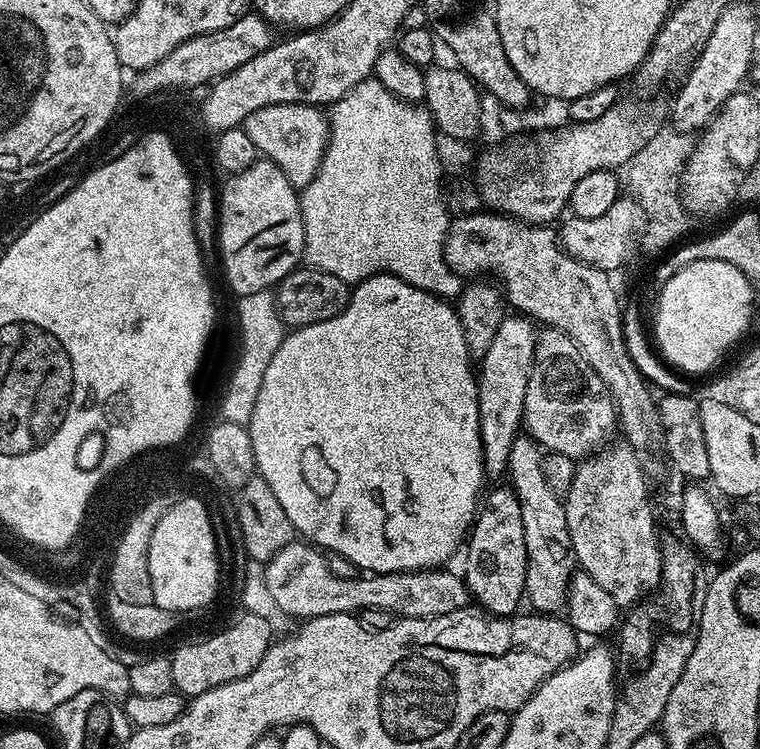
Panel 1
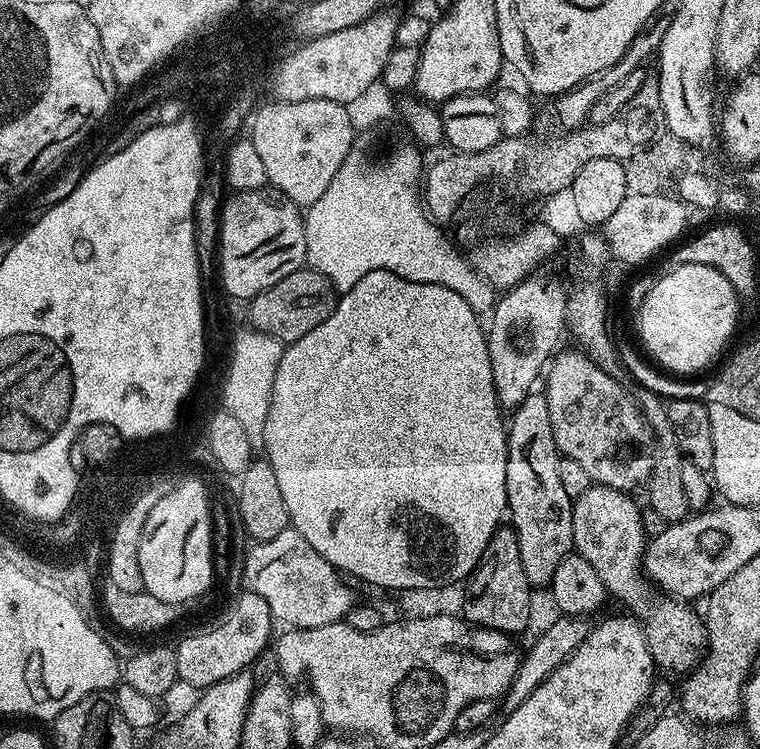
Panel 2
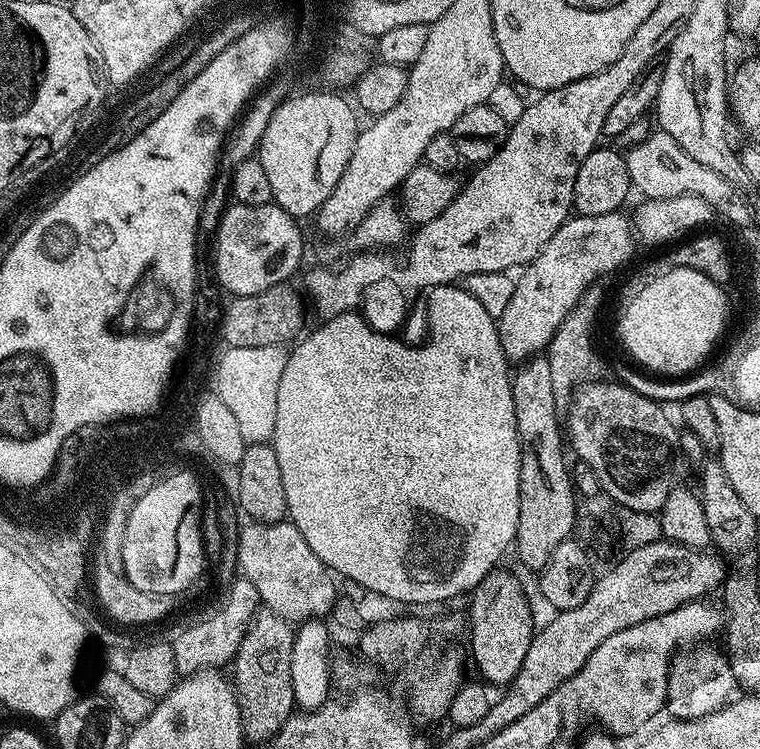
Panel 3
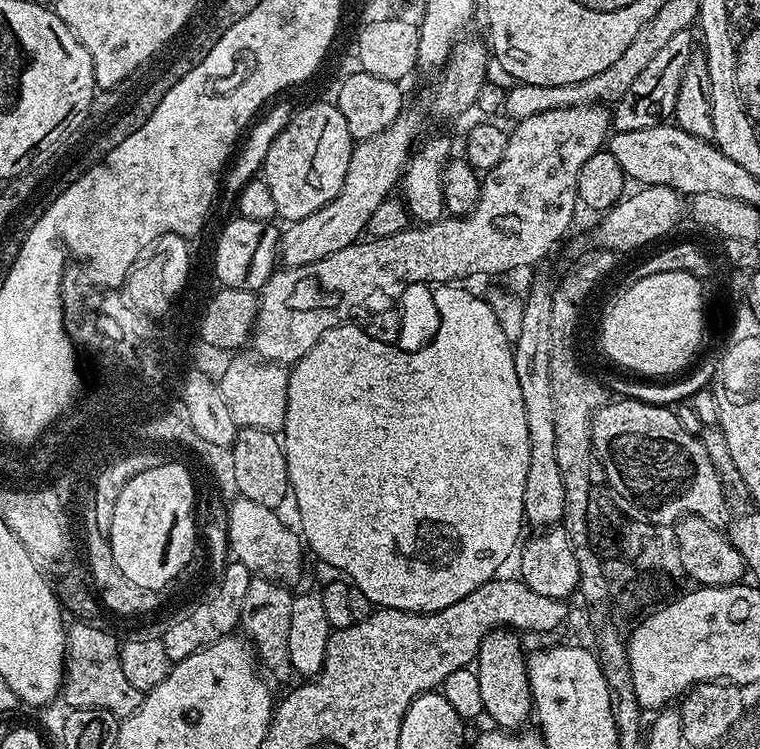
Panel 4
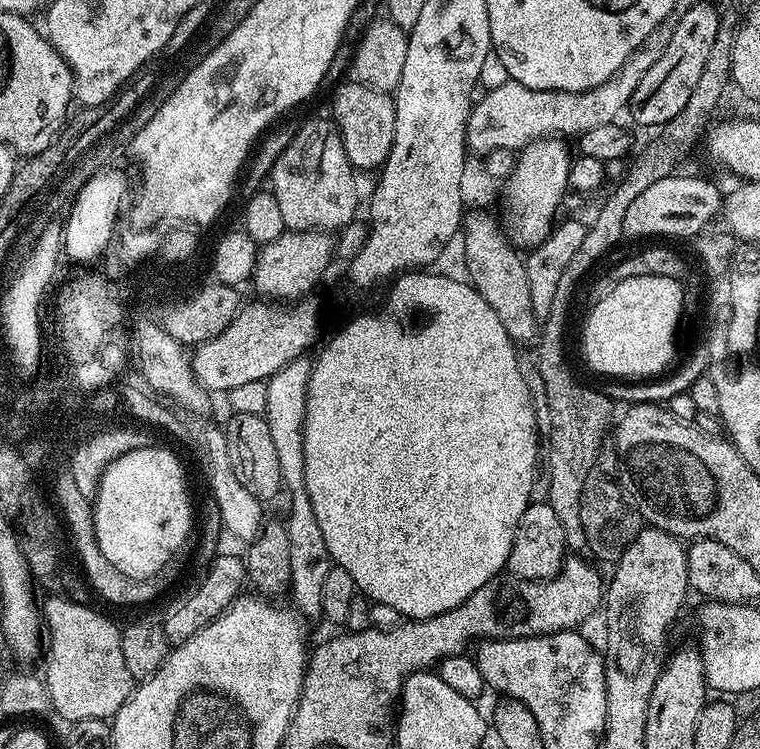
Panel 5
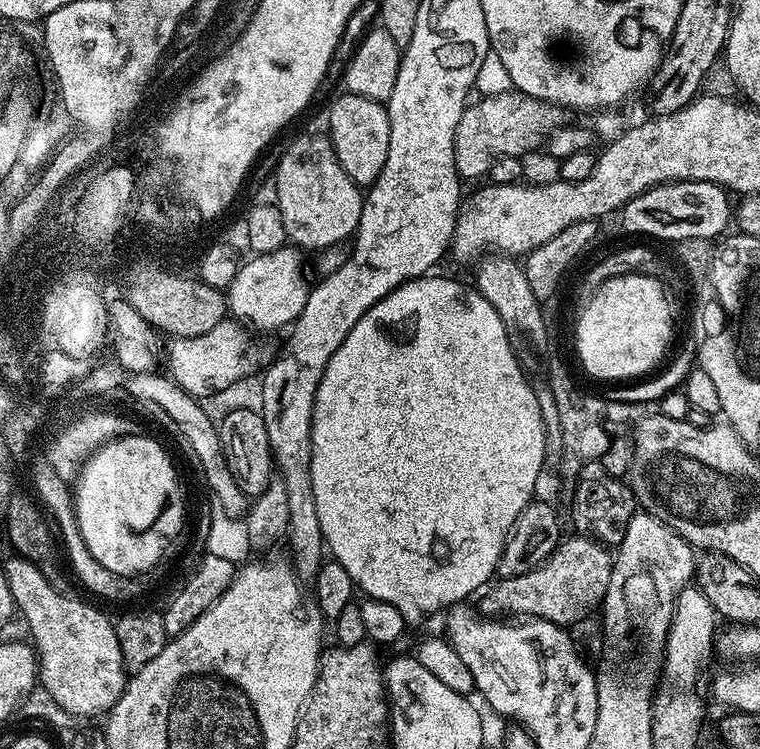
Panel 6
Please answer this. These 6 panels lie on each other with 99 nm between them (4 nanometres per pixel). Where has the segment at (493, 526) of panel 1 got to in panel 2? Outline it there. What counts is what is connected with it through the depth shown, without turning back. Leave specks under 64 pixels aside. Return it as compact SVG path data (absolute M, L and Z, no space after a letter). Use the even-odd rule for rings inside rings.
M511 526L496 529L466 587L462 616L469 625L509 634L527 630L532 620L534 589L526 578L526 570L522 570L522 550L518 550L518 534Z

